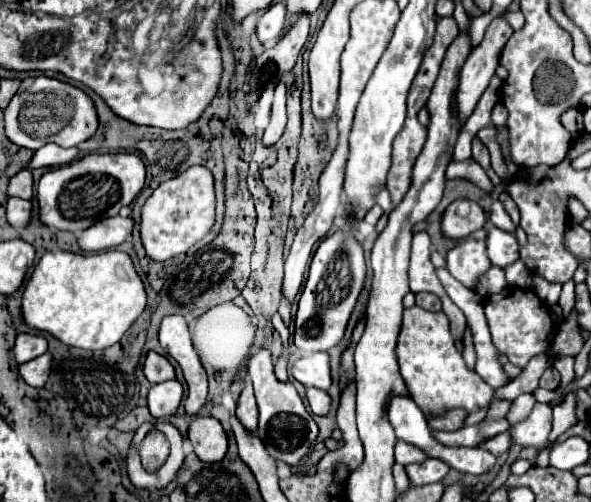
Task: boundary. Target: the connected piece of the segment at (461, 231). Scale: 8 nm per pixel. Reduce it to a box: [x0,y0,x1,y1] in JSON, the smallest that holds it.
[441,199,487,241]

